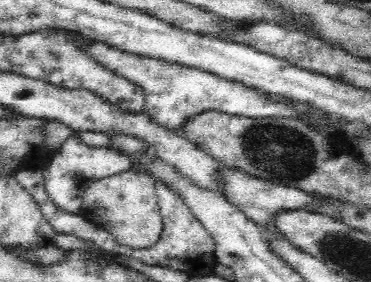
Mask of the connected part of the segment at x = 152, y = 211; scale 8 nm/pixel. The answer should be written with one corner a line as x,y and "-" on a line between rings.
132,168
97,180
89,186
80,215
86,221
108,231
118,244
134,249
155,245
163,228
154,178

